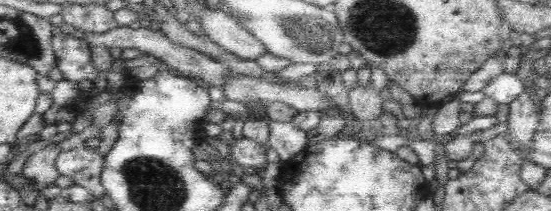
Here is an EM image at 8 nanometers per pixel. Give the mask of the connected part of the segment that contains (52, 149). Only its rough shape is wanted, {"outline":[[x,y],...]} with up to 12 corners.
{"outline":[[50,144],[28,157],[21,176],[38,192],[60,176],[55,159],[61,153]]}

